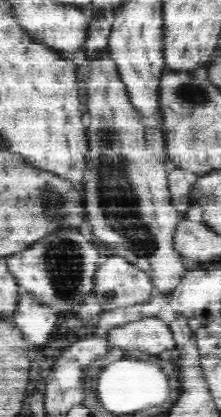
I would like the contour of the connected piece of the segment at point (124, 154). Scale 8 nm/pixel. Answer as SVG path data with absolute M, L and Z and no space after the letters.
M102 58L90 62L89 67L88 78L82 79L87 93L87 111L91 117L87 128L90 153L85 173L88 221L100 241L107 245L118 243L147 257L152 263L150 269L156 291L172 295L188 270L174 245L177 225L184 216L173 202L169 166L165 166L162 158L146 146L144 126L128 100L114 60Z

